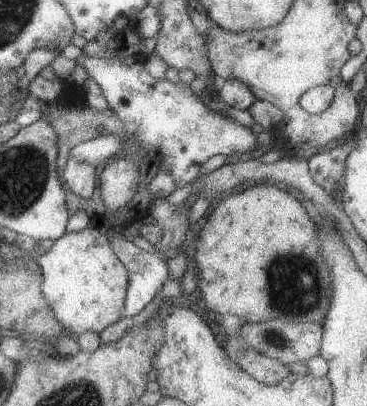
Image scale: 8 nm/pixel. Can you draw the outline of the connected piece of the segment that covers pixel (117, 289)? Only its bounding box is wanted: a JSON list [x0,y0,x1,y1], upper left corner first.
[34,226,128,338]

